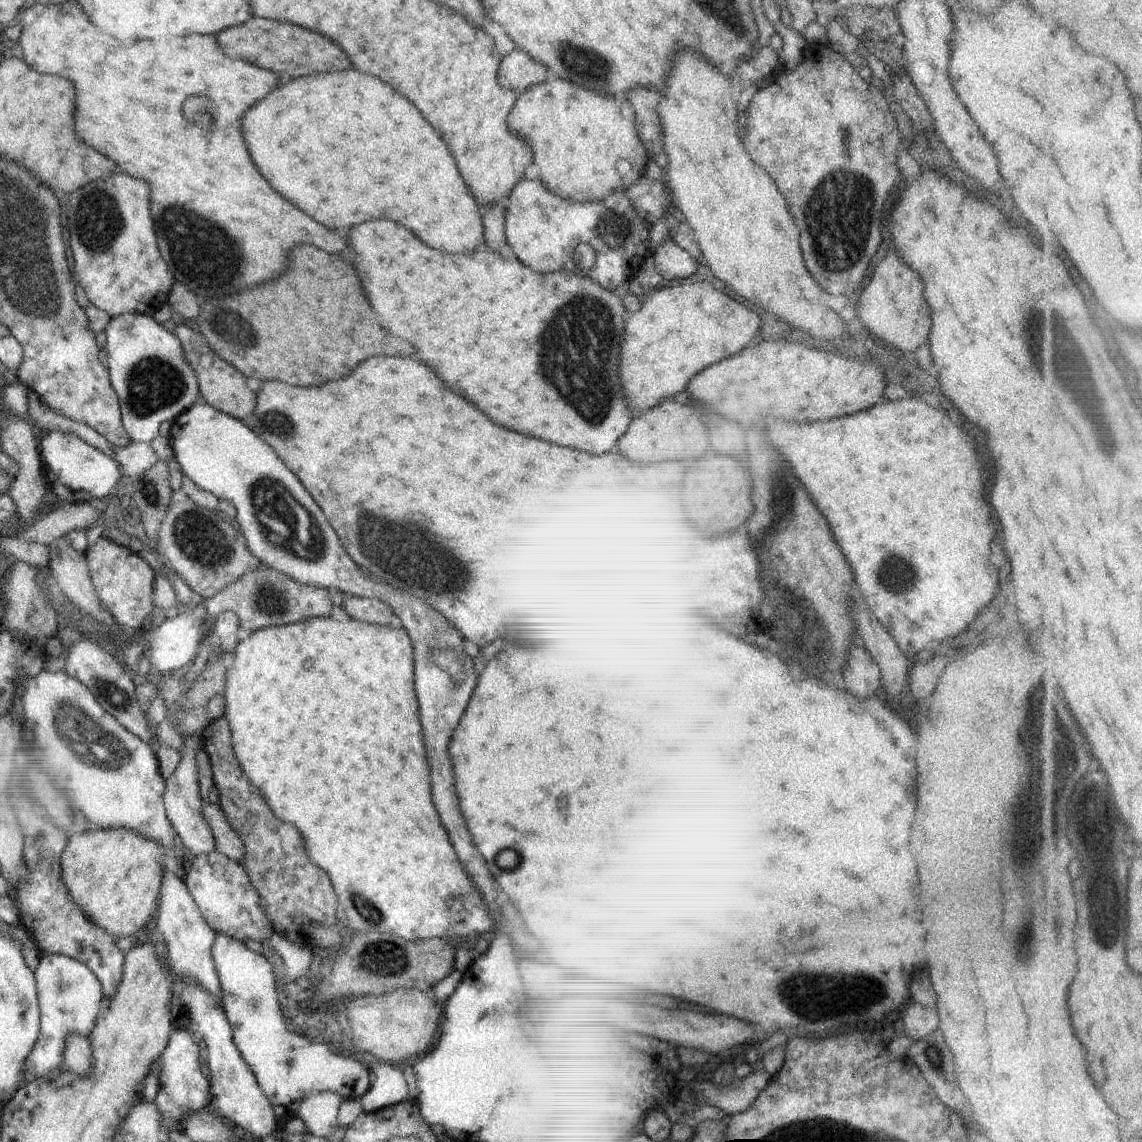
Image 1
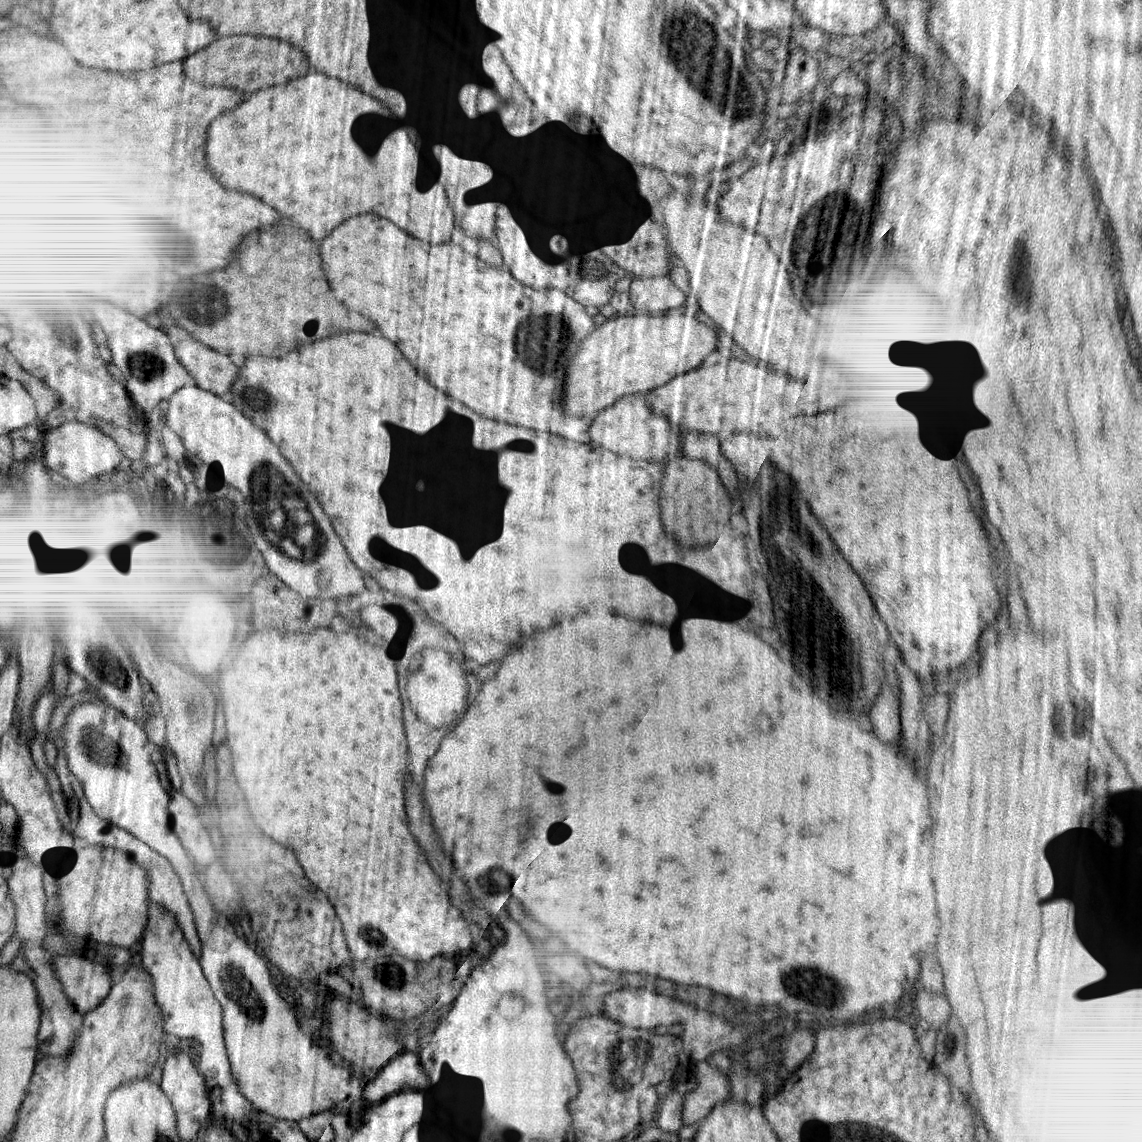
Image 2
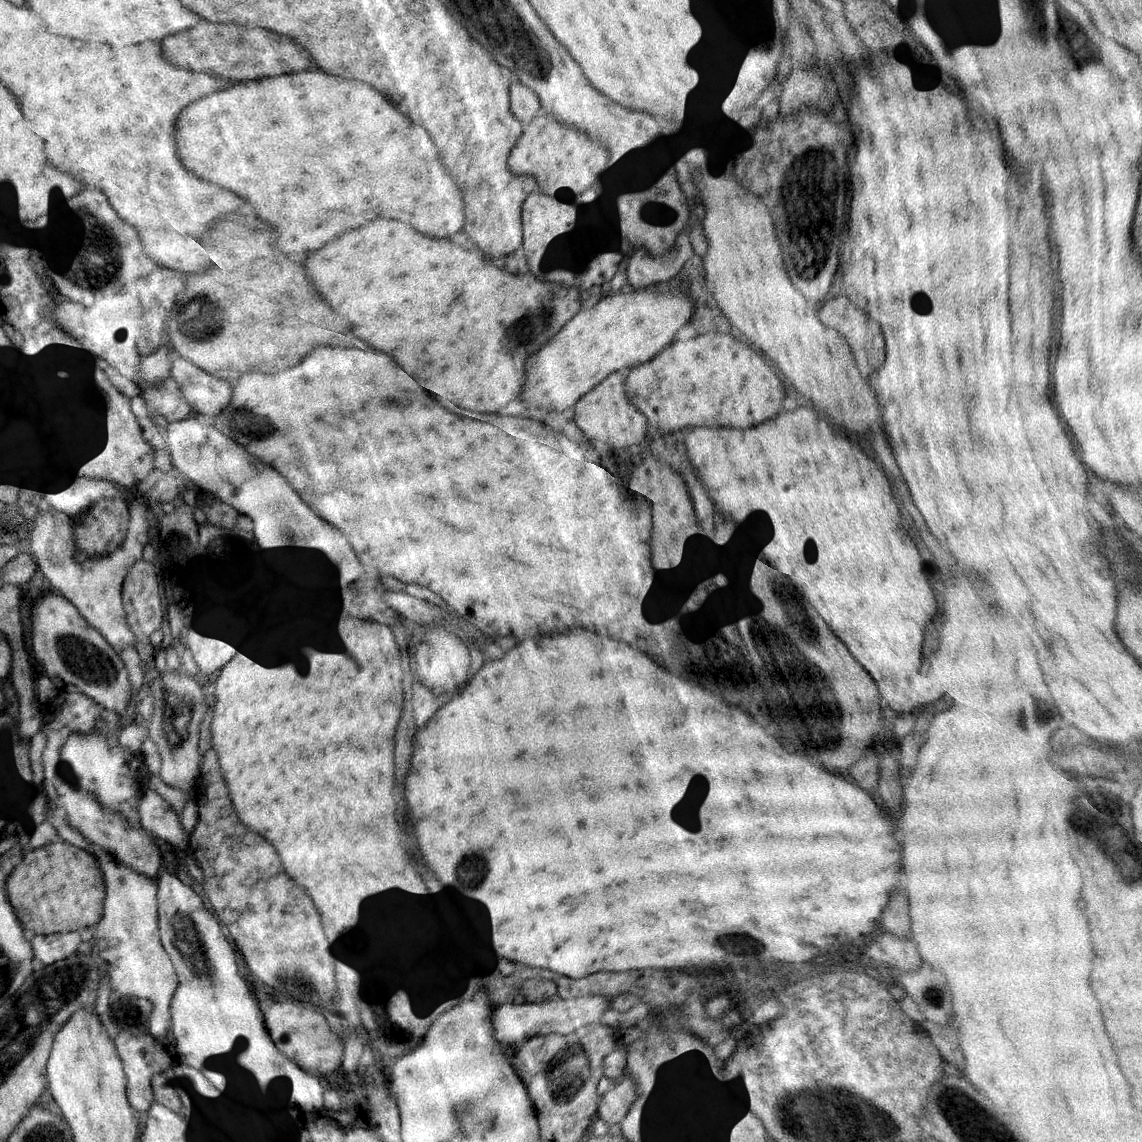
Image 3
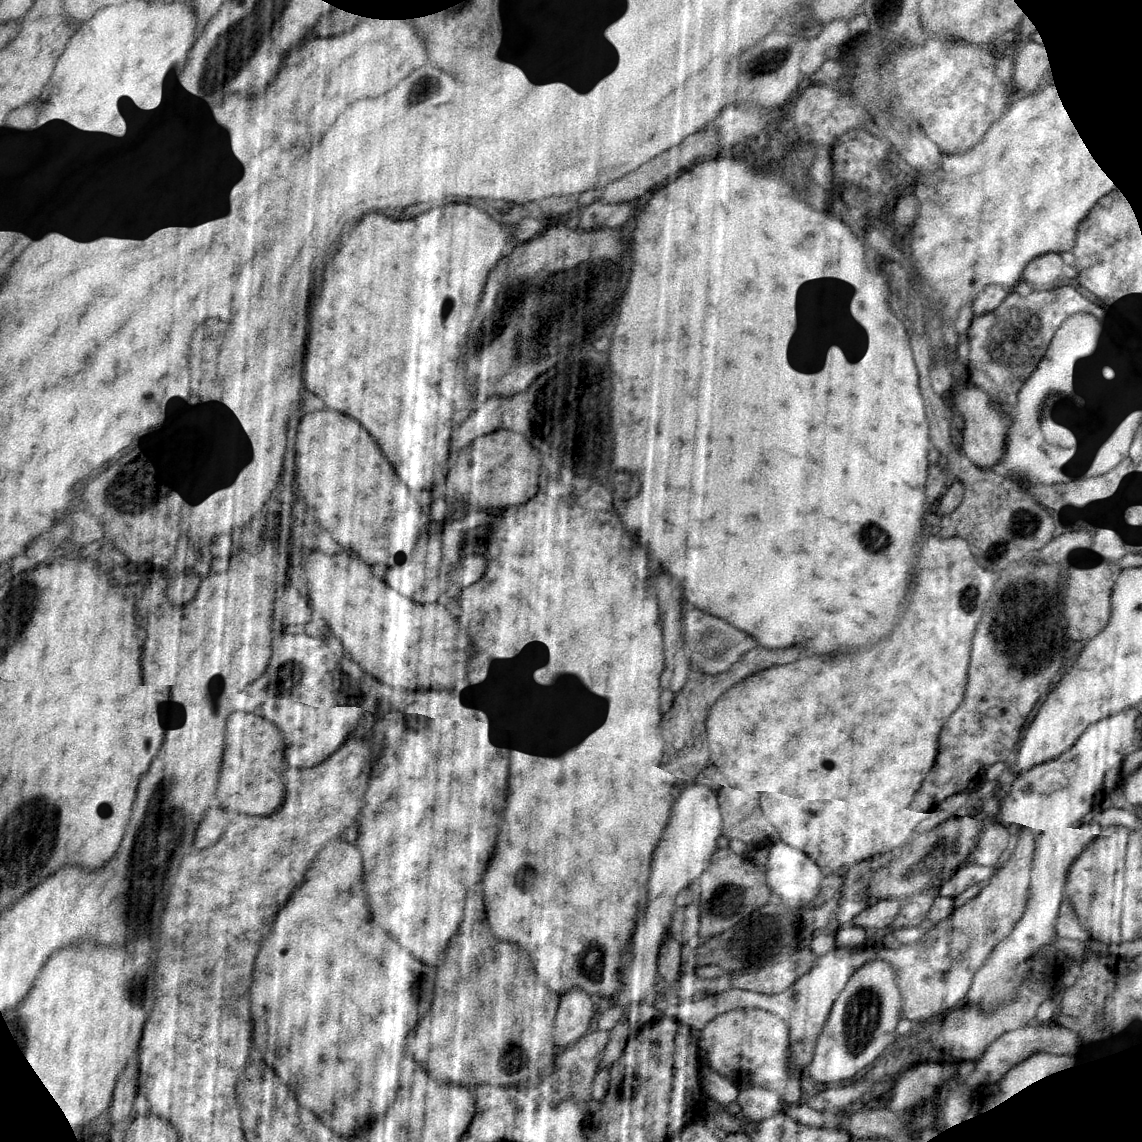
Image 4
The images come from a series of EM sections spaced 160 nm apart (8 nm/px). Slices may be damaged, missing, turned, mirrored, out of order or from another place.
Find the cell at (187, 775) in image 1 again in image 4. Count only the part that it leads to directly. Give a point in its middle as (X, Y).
(993, 839)

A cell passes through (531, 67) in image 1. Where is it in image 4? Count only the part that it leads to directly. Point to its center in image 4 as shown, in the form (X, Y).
(214, 820)

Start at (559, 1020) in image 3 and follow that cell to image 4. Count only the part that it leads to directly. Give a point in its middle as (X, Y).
(985, 434)

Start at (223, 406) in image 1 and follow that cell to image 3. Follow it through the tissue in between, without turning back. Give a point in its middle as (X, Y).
(209, 396)

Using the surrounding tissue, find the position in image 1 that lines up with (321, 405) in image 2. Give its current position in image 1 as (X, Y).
(322, 425)

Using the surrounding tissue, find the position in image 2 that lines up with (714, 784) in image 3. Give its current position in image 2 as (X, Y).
(751, 761)

